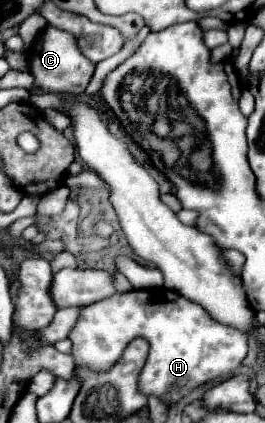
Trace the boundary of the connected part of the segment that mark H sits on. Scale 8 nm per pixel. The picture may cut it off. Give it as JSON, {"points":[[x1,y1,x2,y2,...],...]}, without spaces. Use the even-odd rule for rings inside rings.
{"points":[[151,288,115,294,81,308,79,320,69,334,69,340,73,342,71,356,75,360,75,370,111,370,121,358,125,346,135,338,145,338,149,342,149,356,139,374,139,390,145,396,163,400,167,406,177,404,199,386,231,378,247,356,245,334,215,322,199,304,189,302,173,290]]}

